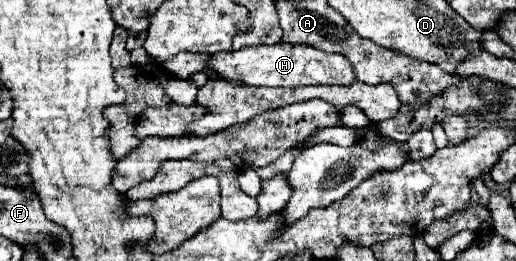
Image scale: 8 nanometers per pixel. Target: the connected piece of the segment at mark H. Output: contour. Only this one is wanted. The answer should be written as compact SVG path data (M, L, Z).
M261 44L261 46L247 46L237 52L219 52L211 56L209 66L225 80L239 80L249 86L309 86L309 84L339 84L347 86L355 82L355 72L351 62L339 54L319 52L311 46L297 46L297 44Z

